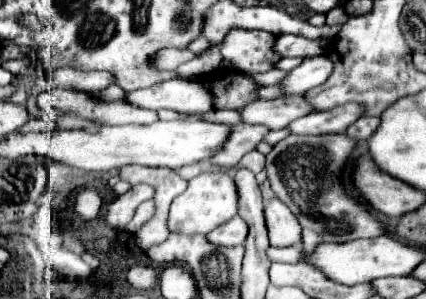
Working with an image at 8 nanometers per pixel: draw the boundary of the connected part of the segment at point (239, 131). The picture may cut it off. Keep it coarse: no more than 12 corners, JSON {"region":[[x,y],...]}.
{"region":[[230,126],[226,142],[210,158],[222,170],[234,168],[256,148],[268,128]]}

